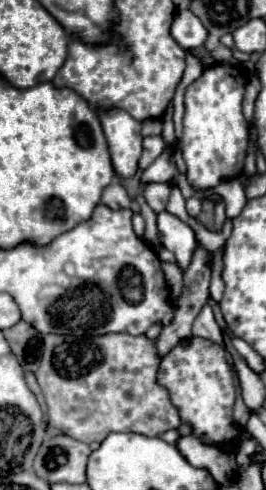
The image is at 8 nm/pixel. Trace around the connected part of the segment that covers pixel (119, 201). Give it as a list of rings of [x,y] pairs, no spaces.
[[[113,182],[113,184],[109,184],[109,186],[103,190],[101,202],[103,202],[105,206],[109,206],[111,210],[129,208],[129,204],[131,204],[131,200],[129,200],[129,196],[127,196],[127,190],[125,190],[119,182]]]

